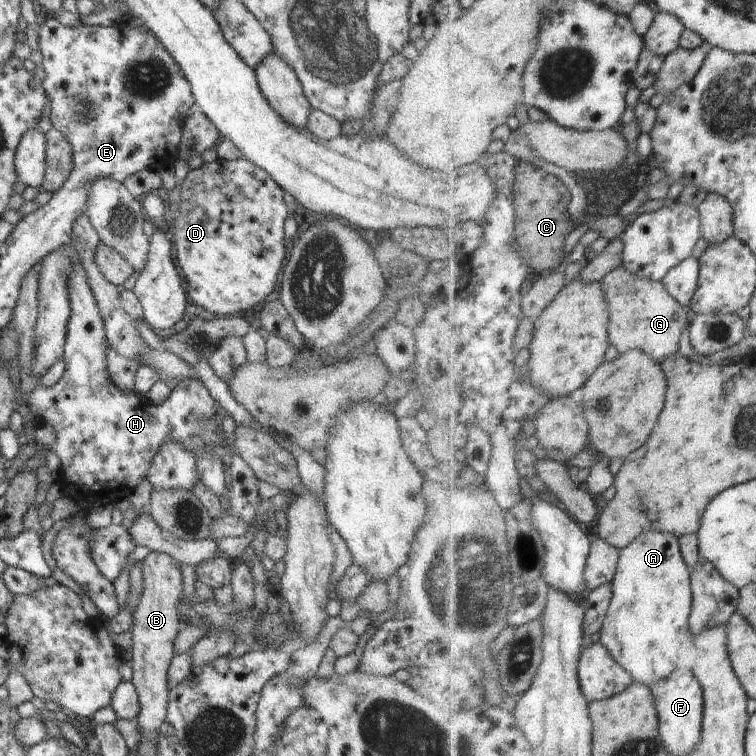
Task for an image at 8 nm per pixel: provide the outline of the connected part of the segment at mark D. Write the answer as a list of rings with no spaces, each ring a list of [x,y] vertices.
[[[242,157],[235,161],[216,159],[213,162],[204,163],[199,168],[191,169],[184,180],[181,181],[181,206],[176,217],[170,222],[170,238],[176,246],[178,264],[184,272],[184,290],[190,301],[202,306],[206,311],[214,312],[217,317],[230,317],[236,314],[254,313],[262,304],[275,295],[280,282],[280,272],[288,255],[289,246],[284,237],[284,220],[289,216],[289,210],[284,200],[285,190],[276,184],[276,181],[261,168]]]

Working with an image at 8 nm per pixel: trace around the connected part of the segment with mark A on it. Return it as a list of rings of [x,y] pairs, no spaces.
[[[651,530],[621,549],[619,573],[612,582],[613,601],[600,641],[632,673],[635,682],[651,688],[675,673],[680,648],[691,628],[695,599],[691,571],[681,539],[674,533]]]

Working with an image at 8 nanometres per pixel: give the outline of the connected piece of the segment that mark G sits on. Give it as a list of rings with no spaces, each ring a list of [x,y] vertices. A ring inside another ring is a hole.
[[[622,266],[602,282],[611,304],[611,344],[621,355],[635,350],[646,351],[662,364],[680,352],[683,336],[691,324],[688,307],[676,300],[662,281],[640,278]]]

